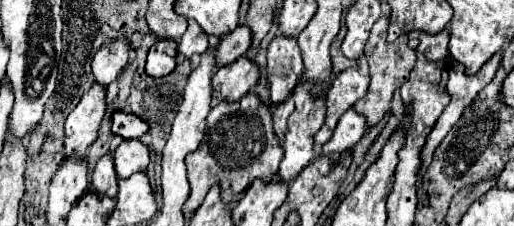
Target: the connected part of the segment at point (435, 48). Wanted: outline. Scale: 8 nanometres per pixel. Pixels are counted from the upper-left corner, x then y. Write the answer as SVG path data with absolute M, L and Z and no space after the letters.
M443 29L437 35L433 35L433 33L421 33L417 51L423 53L431 61L441 61L441 59L445 59L449 55L447 45L449 45L449 31L447 29Z

